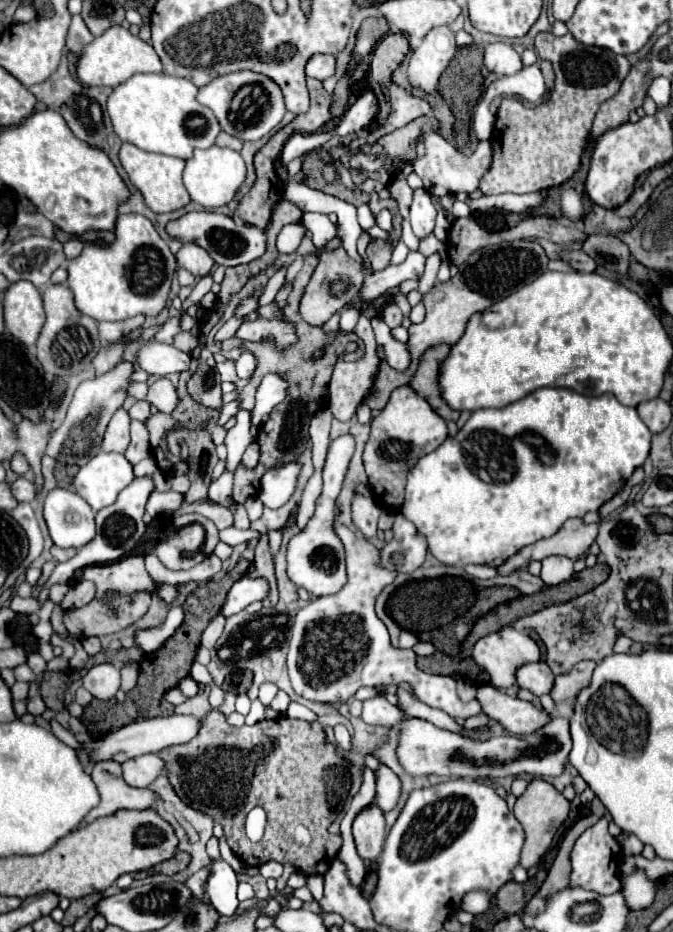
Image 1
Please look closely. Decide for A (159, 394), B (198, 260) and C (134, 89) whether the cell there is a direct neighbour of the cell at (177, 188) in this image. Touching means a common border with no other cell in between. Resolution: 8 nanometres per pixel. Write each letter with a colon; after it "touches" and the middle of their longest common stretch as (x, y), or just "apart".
A: apart
B: apart
C: touches (154, 152)

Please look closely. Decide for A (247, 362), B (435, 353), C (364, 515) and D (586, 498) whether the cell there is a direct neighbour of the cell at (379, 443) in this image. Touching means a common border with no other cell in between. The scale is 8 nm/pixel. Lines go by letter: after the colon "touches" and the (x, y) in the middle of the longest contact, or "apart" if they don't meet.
A: apart
B: touches (428, 403)
C: touches (377, 503)
D: touches (412, 467)

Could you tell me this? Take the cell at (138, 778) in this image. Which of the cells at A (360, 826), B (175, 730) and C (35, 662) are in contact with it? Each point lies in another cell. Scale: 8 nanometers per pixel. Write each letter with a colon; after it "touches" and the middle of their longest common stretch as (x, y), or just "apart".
A: apart
B: touches (139, 755)
C: apart

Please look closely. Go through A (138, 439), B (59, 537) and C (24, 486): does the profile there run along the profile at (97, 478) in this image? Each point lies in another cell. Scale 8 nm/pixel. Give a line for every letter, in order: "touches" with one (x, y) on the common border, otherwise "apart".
A: touches (127, 460)
B: touches (84, 501)
C: apart

